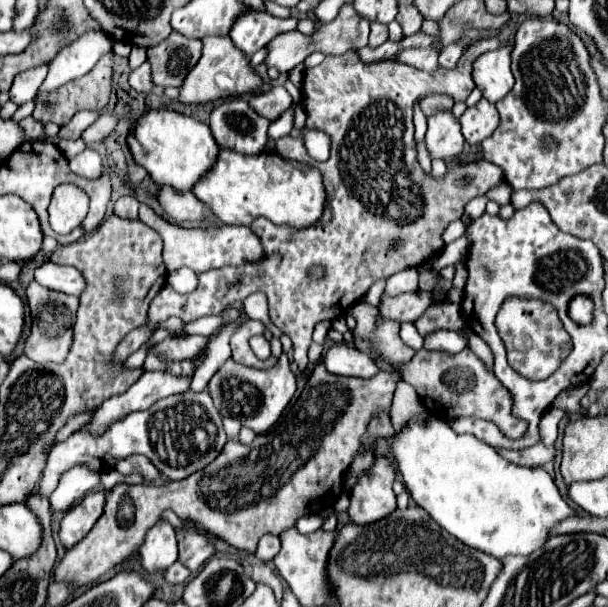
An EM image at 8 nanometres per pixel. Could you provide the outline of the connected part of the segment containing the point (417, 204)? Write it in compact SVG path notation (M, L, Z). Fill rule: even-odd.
M481 39L463 53L453 71L441 67L433 75L399 61L365 65L353 51L341 57L329 55L321 65L307 69L303 79L307 125L329 133L331 159L317 163L297 137L277 139L275 151L289 161L313 165L323 173L327 191L323 217L313 227L301 231L257 219L251 229L263 241L265 261L205 271L197 275L199 285L189 295L179 295L167 283L149 307L149 323L133 329L119 343L115 361L125 361L151 337L153 325L169 317L181 317L189 323L199 317L219 315L233 303L243 303L251 293L263 291L269 301L269 319L293 341L293 359L299 363L299 371L303 371L309 363L307 349L311 345L313 327L321 319L345 315L363 299L375 281L433 259L445 245L441 237L443 231L451 221L463 215L465 203L503 183L501 167L485 159L455 165L441 179L435 179L417 165L413 137L415 99L423 93L447 93L455 101L465 101L475 87L471 79L473 61L499 45L495 39ZM463 175L469 175L471 183L457 187L455 181ZM311 267L323 267L323 277L311 279Z

